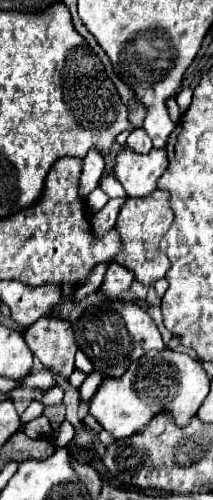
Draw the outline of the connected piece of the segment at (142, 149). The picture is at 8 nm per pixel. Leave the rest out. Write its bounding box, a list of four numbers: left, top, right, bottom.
[126,128,152,154]

